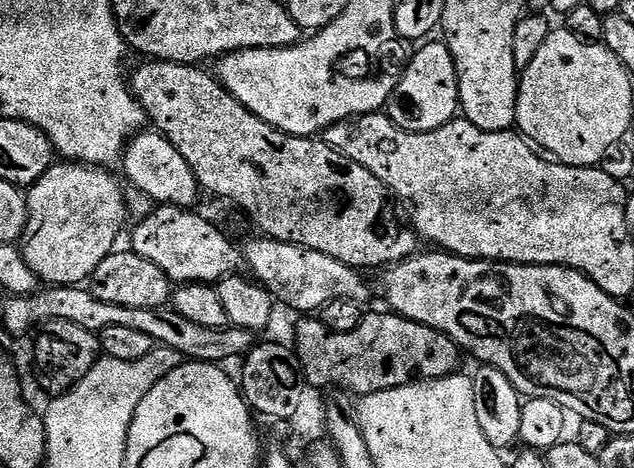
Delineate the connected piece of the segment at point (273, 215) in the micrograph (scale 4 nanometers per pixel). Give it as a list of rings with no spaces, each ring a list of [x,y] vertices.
[[[150,59],[148,62],[141,62],[137,69],[131,72],[131,87],[136,93],[137,100],[140,101],[142,108],[145,109],[148,119],[151,121],[152,127],[156,131],[162,132],[175,146],[175,150],[179,150],[179,154],[183,154],[183,158],[187,158],[187,162],[191,166],[194,174],[197,176],[198,183],[206,193],[214,192],[217,196],[226,196],[229,200],[234,200],[259,227],[262,228],[264,235],[270,240],[282,240],[288,244],[298,244],[304,248],[311,250],[319,250],[319,254],[331,254],[331,258],[339,258],[339,262],[343,262],[347,266],[358,270],[366,270],[365,268],[381,268],[388,269],[394,264],[400,264],[402,260],[407,260],[411,256],[418,255],[419,237],[412,227],[403,225],[397,221],[397,208],[394,197],[391,195],[389,188],[379,178],[375,178],[375,174],[371,174],[371,170],[367,170],[357,160],[353,160],[349,156],[341,153],[341,149],[333,148],[325,143],[324,139],[314,138],[312,136],[292,136],[283,130],[279,130],[275,126],[271,126],[267,122],[260,120],[254,112],[249,112],[234,98],[225,85],[221,83],[216,75],[208,76],[204,72],[204,67],[196,64],[176,64],[170,60]]]

